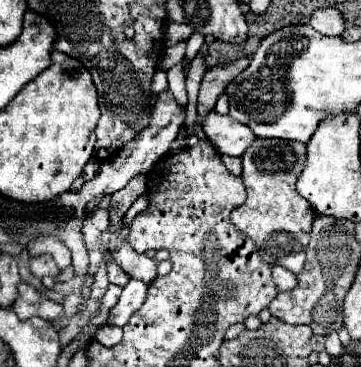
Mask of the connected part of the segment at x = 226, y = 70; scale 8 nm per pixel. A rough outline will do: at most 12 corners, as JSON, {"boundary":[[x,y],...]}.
{"boundary":[[249,58],[219,64],[203,76],[197,114],[213,110],[225,86],[249,64]]}

